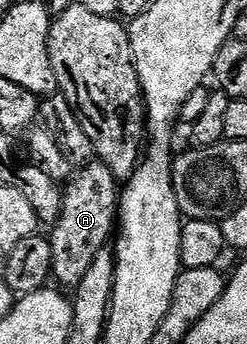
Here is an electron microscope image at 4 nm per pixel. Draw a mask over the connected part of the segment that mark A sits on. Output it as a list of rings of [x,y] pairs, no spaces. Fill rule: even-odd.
[[[94,159],[80,166],[71,183],[64,186],[61,218],[48,234],[53,252],[52,280],[58,281],[56,282],[58,286],[80,285],[83,275],[91,271],[91,263],[95,263],[97,256],[110,244],[119,221],[121,194],[119,179],[113,174],[111,167],[100,159]]]

